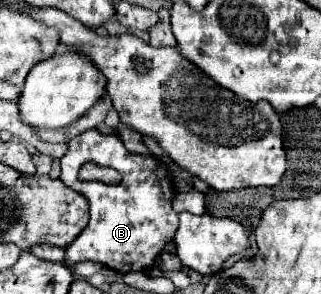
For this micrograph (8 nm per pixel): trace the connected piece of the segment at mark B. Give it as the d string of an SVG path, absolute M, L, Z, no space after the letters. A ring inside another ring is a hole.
M87 130L83 134L79 134L77 138L69 140L67 142L69 150L67 154L61 158L61 180L81 192L83 196L89 198L89 206L91 206L91 218L89 218L89 224L87 228L81 232L81 236L77 236L77 240L73 240L73 244L69 244L65 248L65 266L73 268L75 264L79 262L99 262L111 270L127 270L127 264L133 266L133 264L155 264L159 254L163 252L163 248L173 242L175 238L175 232L177 232L177 226L179 226L179 216L177 212L171 208L171 200L175 196L175 186L173 186L173 178L169 174L169 170L155 158L145 158L145 156L139 156L139 154L131 154L125 144L121 142L121 138L117 136L109 136L109 134L103 134L99 130ZM85 162L97 162L99 166L111 166L115 168L123 178L119 184L103 184L103 182L83 182L79 180L79 170Z

